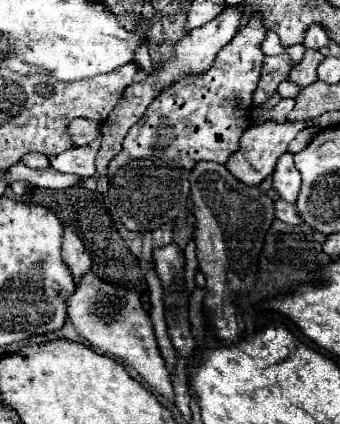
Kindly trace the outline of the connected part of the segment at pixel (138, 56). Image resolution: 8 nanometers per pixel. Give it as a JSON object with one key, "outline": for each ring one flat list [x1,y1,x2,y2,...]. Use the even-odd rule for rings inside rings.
{"outline":[[146,42,135,52,134,61,145,70,147,75,150,75,154,71,154,63,149,56]]}

